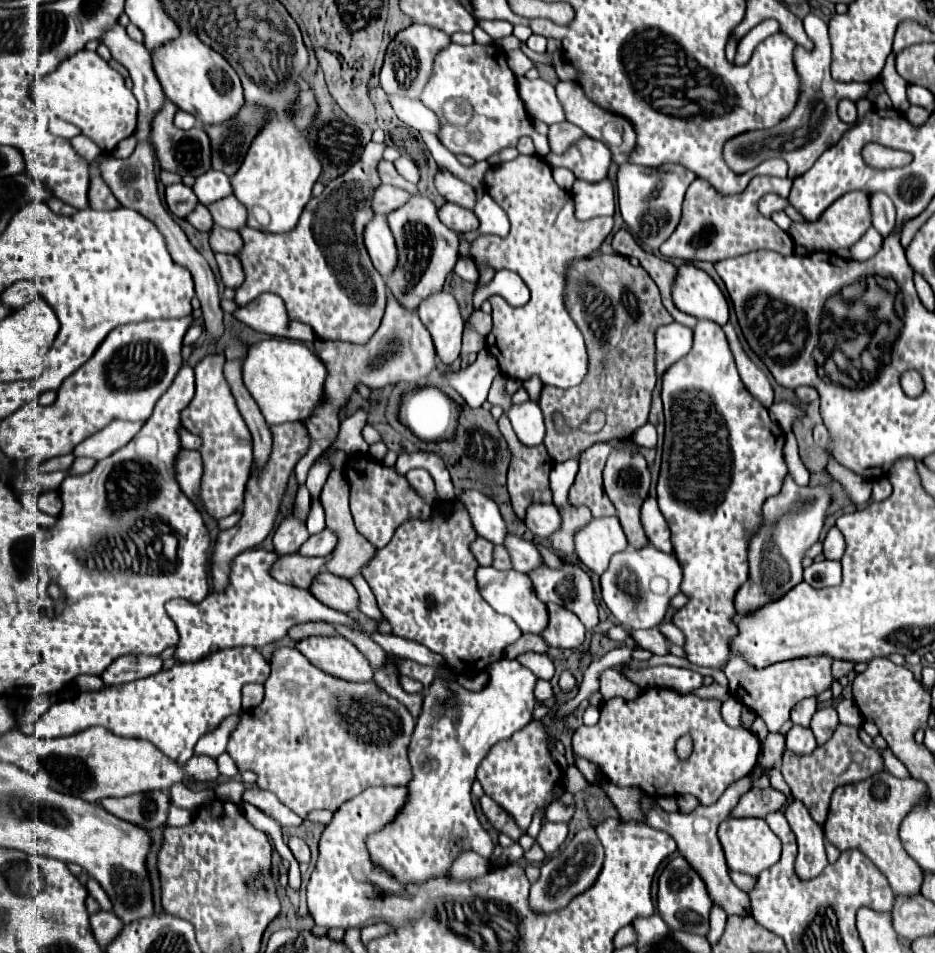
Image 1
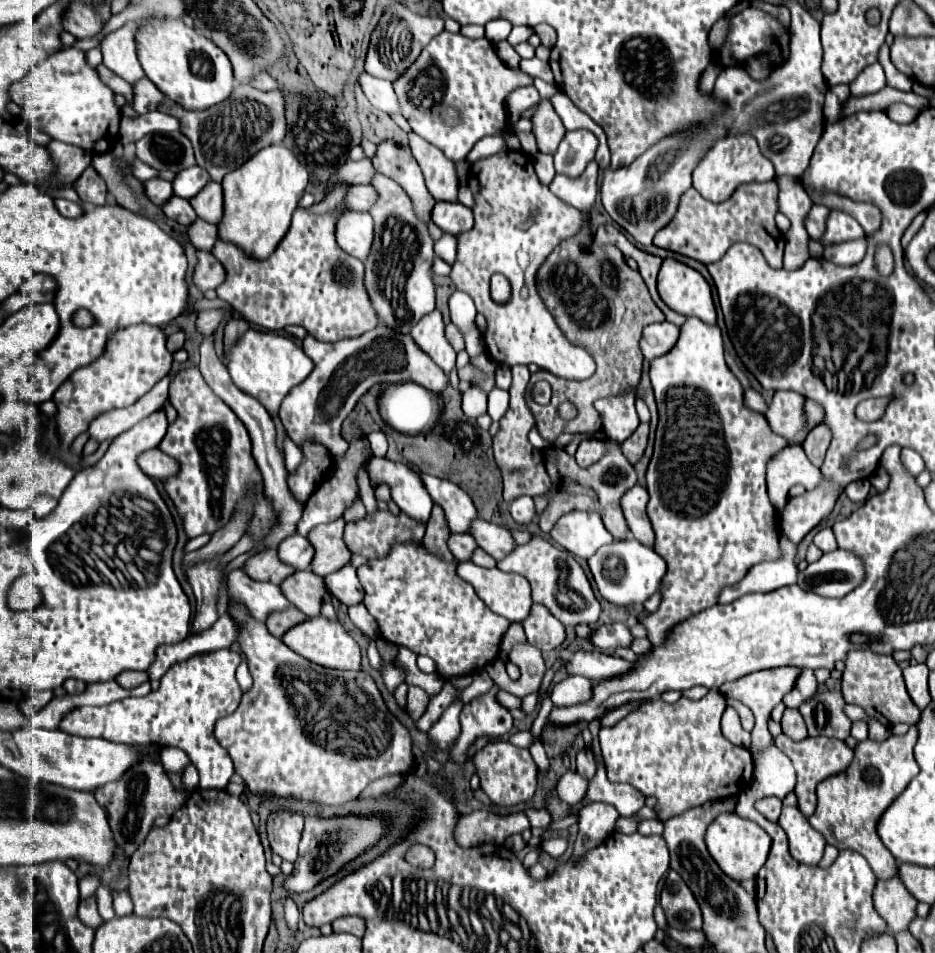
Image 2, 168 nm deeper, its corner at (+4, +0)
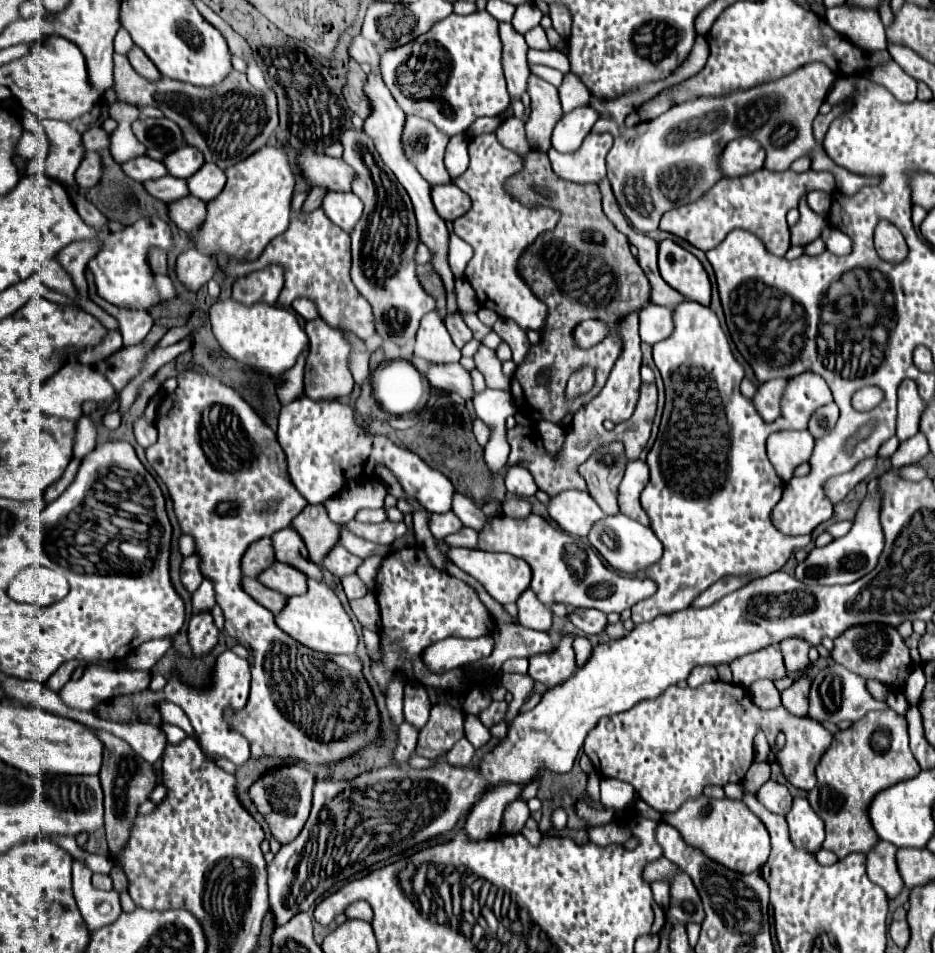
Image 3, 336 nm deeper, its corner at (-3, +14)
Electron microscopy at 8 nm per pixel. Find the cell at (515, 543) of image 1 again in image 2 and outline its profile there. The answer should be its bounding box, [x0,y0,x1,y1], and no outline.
[470,519,516,561]

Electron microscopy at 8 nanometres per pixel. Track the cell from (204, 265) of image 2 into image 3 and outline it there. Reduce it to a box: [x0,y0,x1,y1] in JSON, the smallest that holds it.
[175,249,215,291]

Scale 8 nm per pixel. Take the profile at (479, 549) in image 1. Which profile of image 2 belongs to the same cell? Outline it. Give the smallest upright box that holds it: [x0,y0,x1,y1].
[448,533,476,561]

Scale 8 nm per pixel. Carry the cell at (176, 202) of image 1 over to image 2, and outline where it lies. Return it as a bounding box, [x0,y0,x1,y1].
[144,179,174,205]

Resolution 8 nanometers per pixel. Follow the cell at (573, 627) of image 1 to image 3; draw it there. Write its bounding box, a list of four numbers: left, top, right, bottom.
[517,589,553,631]

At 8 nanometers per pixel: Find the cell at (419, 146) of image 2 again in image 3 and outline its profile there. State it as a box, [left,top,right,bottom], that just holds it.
[403,115,451,185]

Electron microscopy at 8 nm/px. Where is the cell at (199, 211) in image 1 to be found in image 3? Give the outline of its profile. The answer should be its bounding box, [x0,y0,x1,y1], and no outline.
[143,177,189,203]

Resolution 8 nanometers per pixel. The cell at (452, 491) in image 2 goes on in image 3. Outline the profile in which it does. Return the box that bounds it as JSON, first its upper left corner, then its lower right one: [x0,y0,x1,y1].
[279,397,453,513]

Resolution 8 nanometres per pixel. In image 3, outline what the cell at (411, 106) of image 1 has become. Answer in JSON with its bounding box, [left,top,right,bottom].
[349,35,379,67]

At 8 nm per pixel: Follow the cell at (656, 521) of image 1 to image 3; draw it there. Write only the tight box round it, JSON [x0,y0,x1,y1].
[617,459,649,525]

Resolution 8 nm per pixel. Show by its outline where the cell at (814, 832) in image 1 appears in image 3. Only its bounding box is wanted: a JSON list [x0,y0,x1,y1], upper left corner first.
[787,799,825,853]

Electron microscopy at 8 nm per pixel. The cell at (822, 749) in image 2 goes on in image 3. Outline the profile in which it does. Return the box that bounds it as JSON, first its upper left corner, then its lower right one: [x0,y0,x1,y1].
[583,681,833,813]

